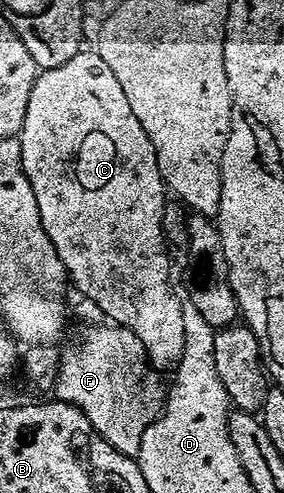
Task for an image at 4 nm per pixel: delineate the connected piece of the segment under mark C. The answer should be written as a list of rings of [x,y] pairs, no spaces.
[[[83,48],[77,56],[73,56],[73,60],[52,70],[36,73],[33,92],[29,92],[29,108],[25,108],[25,120],[17,137],[21,148],[19,159],[25,176],[33,188],[33,196],[37,196],[37,212],[41,212],[41,224],[53,248],[57,248],[57,256],[61,264],[67,269],[70,285],[75,285],[107,317],[104,319],[110,320],[116,326],[129,328],[129,332],[136,334],[141,340],[148,363],[156,371],[174,371],[184,351],[184,317],[180,291],[175,291],[175,286],[171,283],[171,258],[167,255],[169,246],[163,236],[165,205],[163,177],[157,168],[153,144],[149,144],[149,136],[145,136],[145,128],[141,128],[141,120],[133,116],[133,108],[129,108],[129,99],[125,96],[121,83],[117,81],[117,76],[113,76],[109,64],[105,64],[105,60],[101,60],[101,56],[94,49]]]

